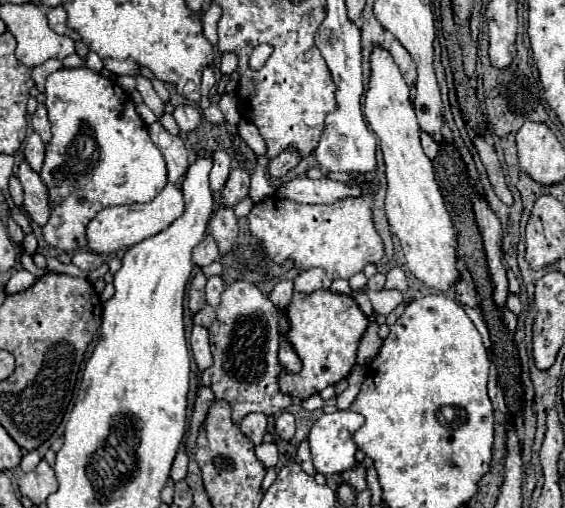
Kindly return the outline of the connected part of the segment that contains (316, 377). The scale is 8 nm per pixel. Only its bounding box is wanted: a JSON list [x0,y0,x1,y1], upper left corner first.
[277,290,367,400]

